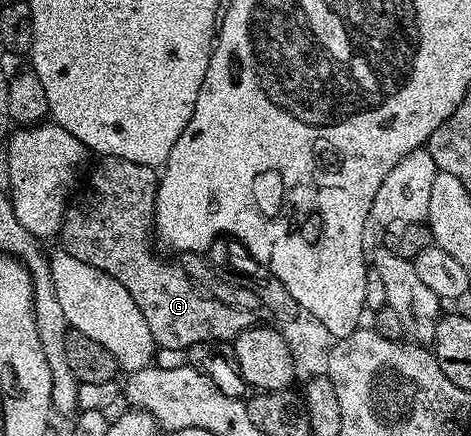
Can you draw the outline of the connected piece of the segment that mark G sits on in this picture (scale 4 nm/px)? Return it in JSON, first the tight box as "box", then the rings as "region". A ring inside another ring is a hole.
{"box":[60,155,254,352],"region":[[[106,155],[96,161],[79,194],[65,211],[60,246],[79,261],[109,274],[131,293],[158,348],[184,352],[196,343],[225,345],[246,331],[254,322],[254,312],[235,309],[212,299],[189,280],[176,262],[164,263],[159,256],[153,255],[151,232],[158,172],[123,157]]]}

